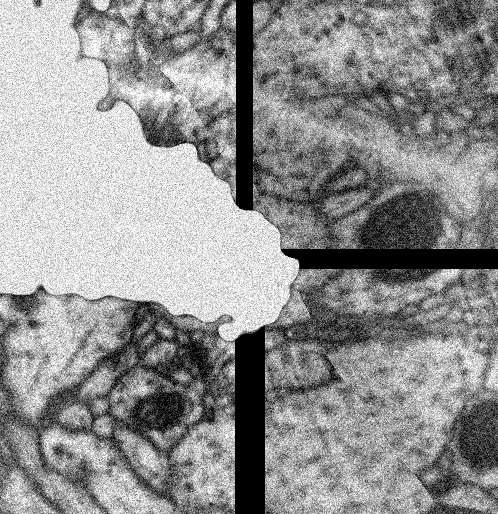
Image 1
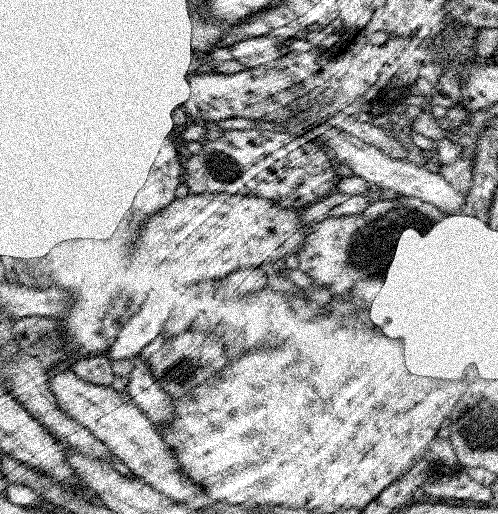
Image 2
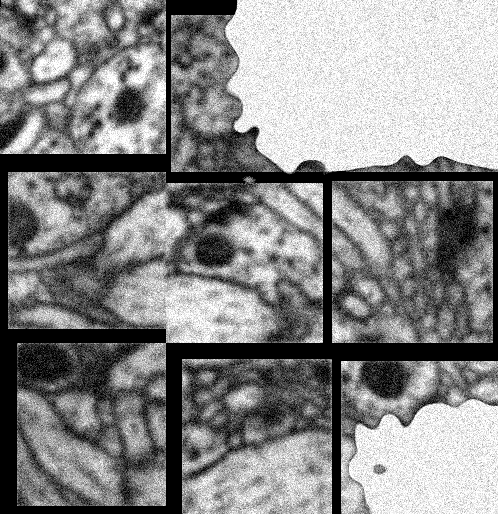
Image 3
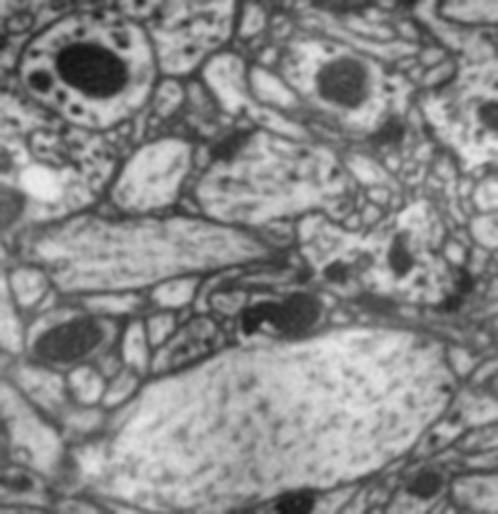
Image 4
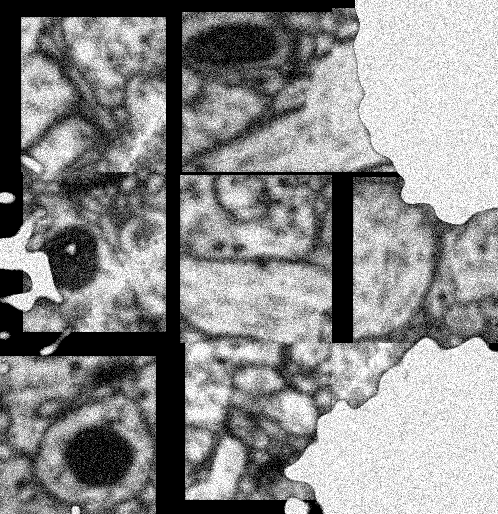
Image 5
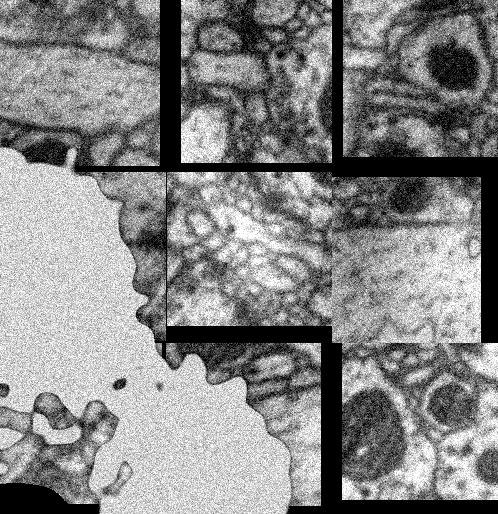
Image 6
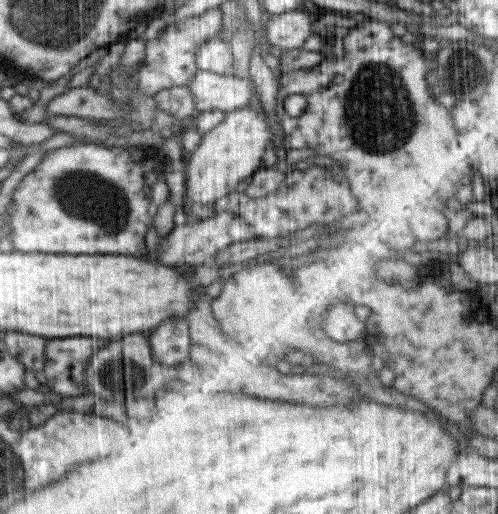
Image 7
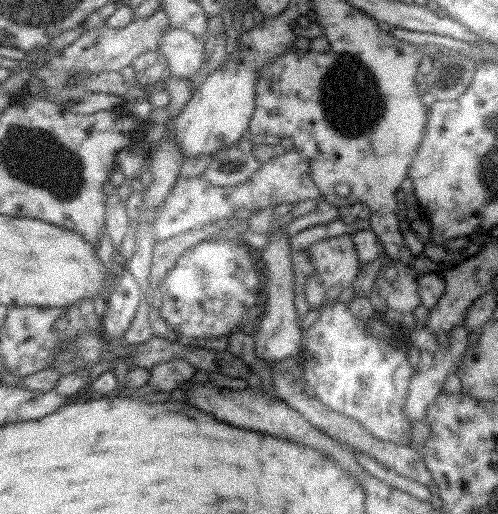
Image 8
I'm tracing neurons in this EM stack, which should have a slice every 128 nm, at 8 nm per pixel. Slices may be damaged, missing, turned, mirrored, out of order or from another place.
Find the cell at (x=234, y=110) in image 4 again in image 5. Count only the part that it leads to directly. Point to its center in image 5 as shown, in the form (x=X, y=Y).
(x=253, y=381)

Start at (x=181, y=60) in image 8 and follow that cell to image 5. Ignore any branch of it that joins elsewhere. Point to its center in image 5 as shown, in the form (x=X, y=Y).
(x=294, y=411)

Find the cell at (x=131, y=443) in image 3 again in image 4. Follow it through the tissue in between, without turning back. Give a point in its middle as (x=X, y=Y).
(x=134, y=349)

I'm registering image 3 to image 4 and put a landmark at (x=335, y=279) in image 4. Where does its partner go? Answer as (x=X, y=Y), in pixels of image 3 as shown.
(x=315, y=384)

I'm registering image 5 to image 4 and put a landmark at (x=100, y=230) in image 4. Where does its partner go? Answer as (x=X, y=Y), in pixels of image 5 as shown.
(x=284, y=277)

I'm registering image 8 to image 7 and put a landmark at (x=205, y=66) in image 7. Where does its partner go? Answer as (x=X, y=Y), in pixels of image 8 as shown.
(x=191, y=35)

